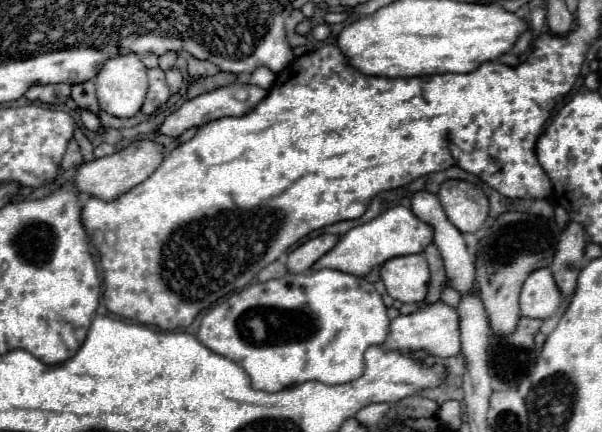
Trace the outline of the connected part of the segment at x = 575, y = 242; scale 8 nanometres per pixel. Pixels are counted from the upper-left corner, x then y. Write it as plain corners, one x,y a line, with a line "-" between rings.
570,222
566,230
560,234
558,250
556,256
550,264
552,276
556,280
558,290
562,292
562,300
566,302
574,290
576,290
576,280
578,280
578,270
582,270
582,260
584,260
584,228
576,222

